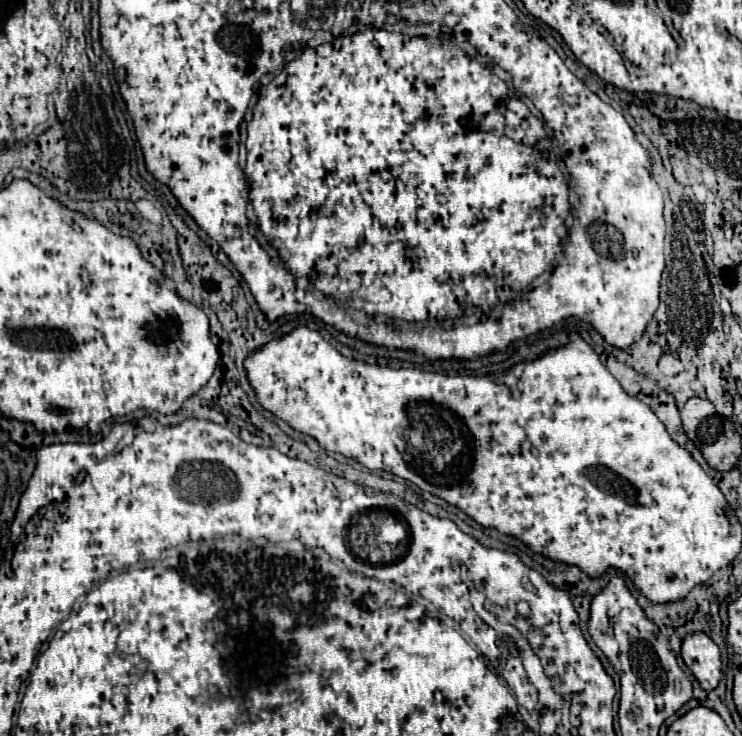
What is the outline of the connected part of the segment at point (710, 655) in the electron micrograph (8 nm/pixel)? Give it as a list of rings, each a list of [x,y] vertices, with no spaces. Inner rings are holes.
[[[704,632],[684,636],[680,654],[704,690],[714,690],[718,686],[722,678],[722,660],[720,650],[710,636]]]

